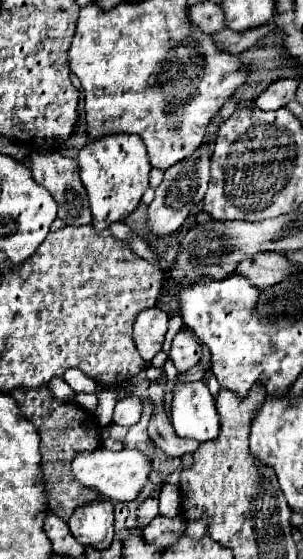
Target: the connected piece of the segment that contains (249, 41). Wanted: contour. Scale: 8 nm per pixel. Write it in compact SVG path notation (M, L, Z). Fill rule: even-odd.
M269 22L267 26L261 26L261 30L259 28L247 30L247 34L239 34L239 32L233 32L229 28L223 28L215 34L211 34L211 38L223 52L239 54L239 52L245 52L247 48L251 48L253 44L257 44L257 40L265 38L273 30L275 30L275 26L273 26L273 22Z

